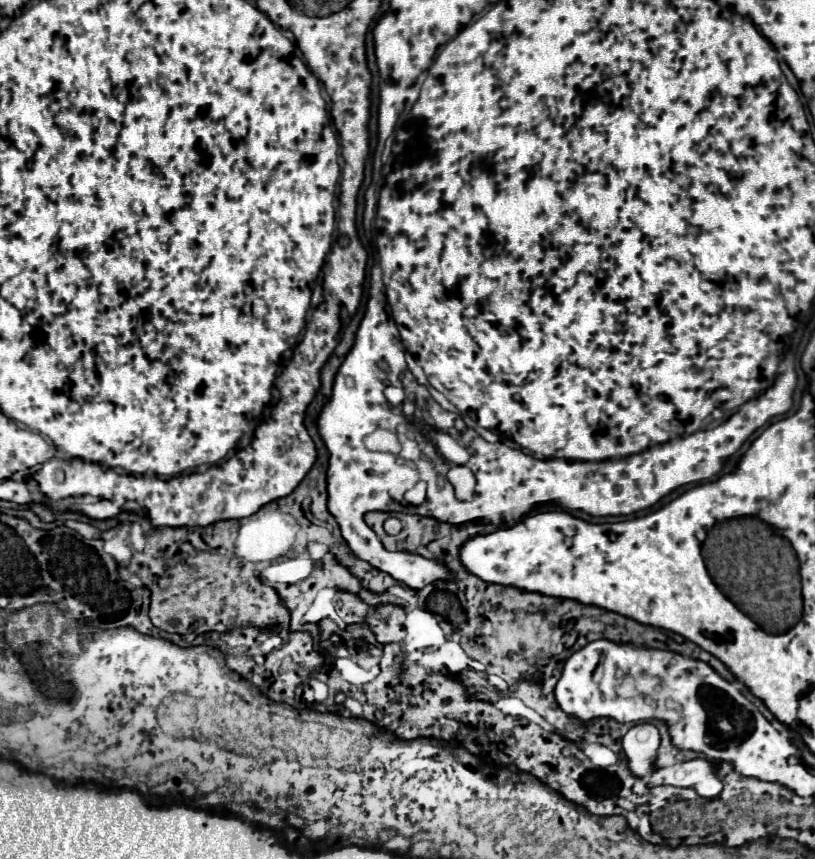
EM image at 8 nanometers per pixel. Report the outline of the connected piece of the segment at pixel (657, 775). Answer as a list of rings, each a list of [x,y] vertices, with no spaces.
[[[692,759],[656,769],[648,779],[648,787],[658,787],[658,785],[692,787],[704,799],[718,797],[723,789],[722,780],[716,777],[716,769],[708,759]]]

